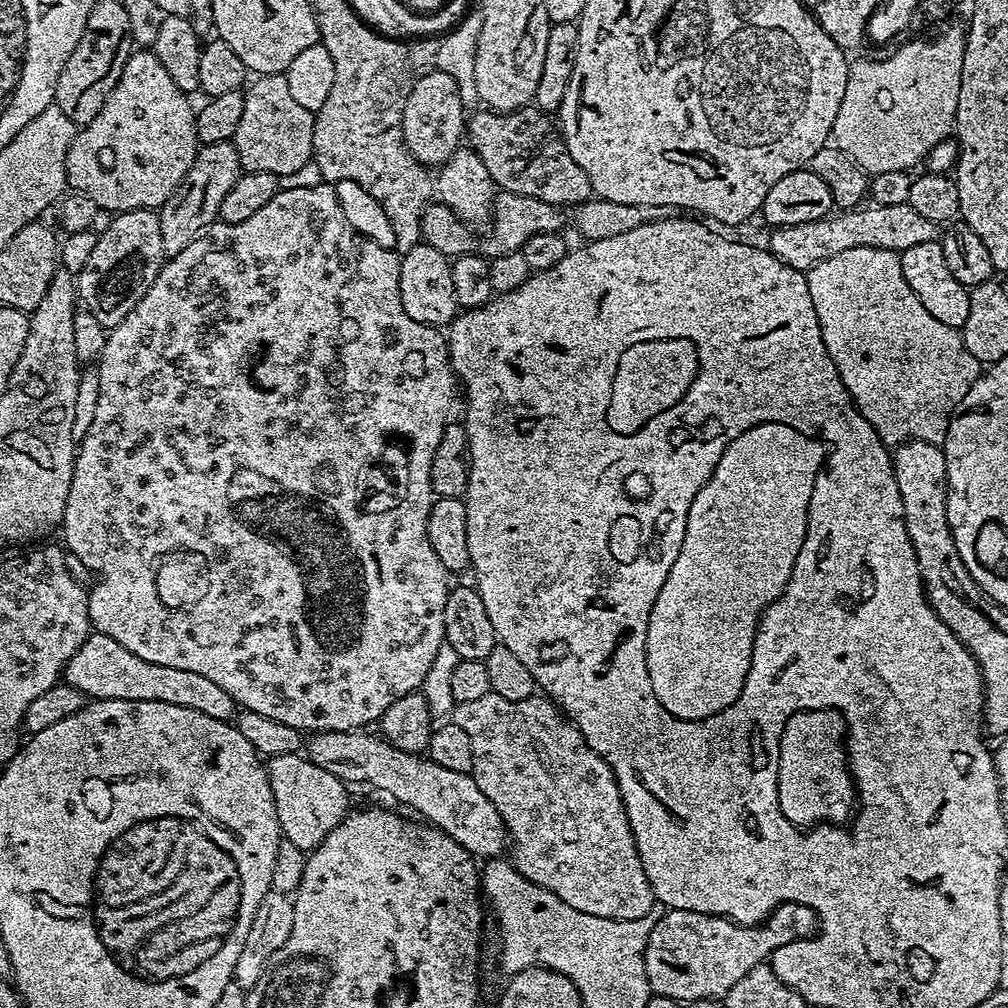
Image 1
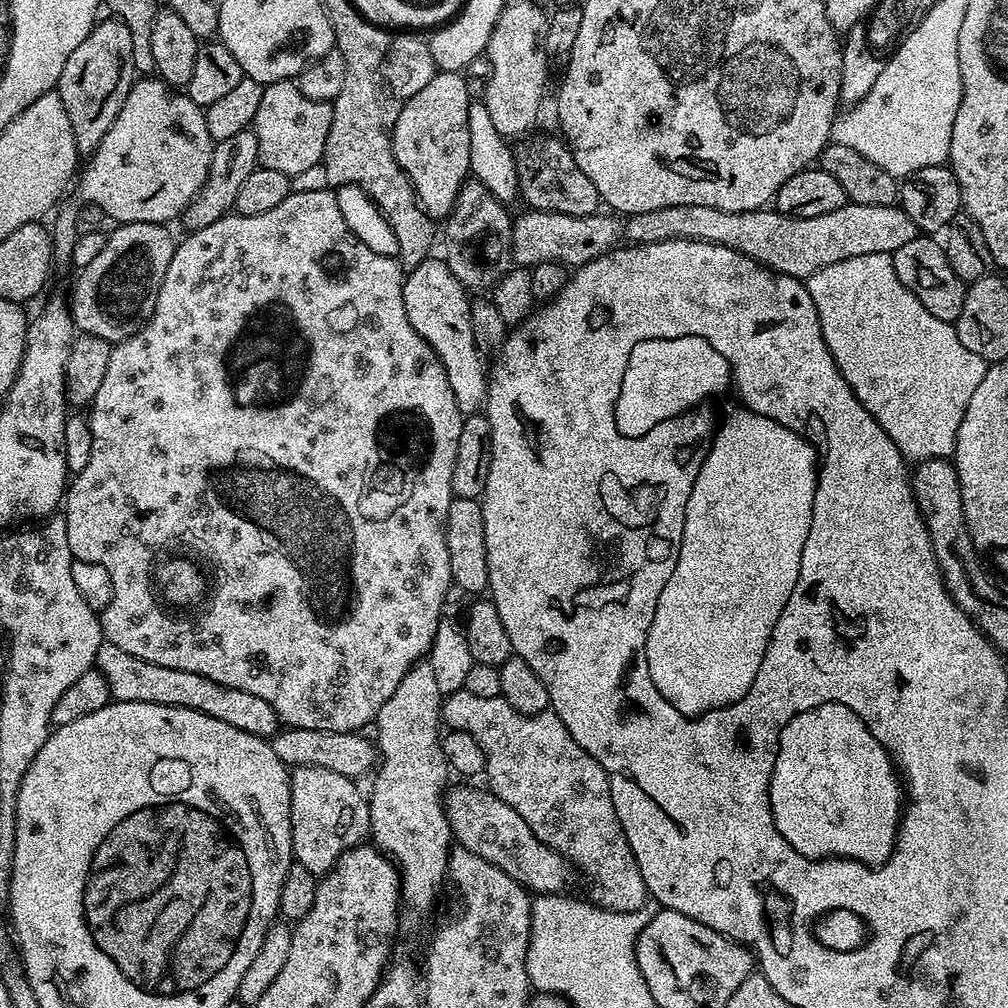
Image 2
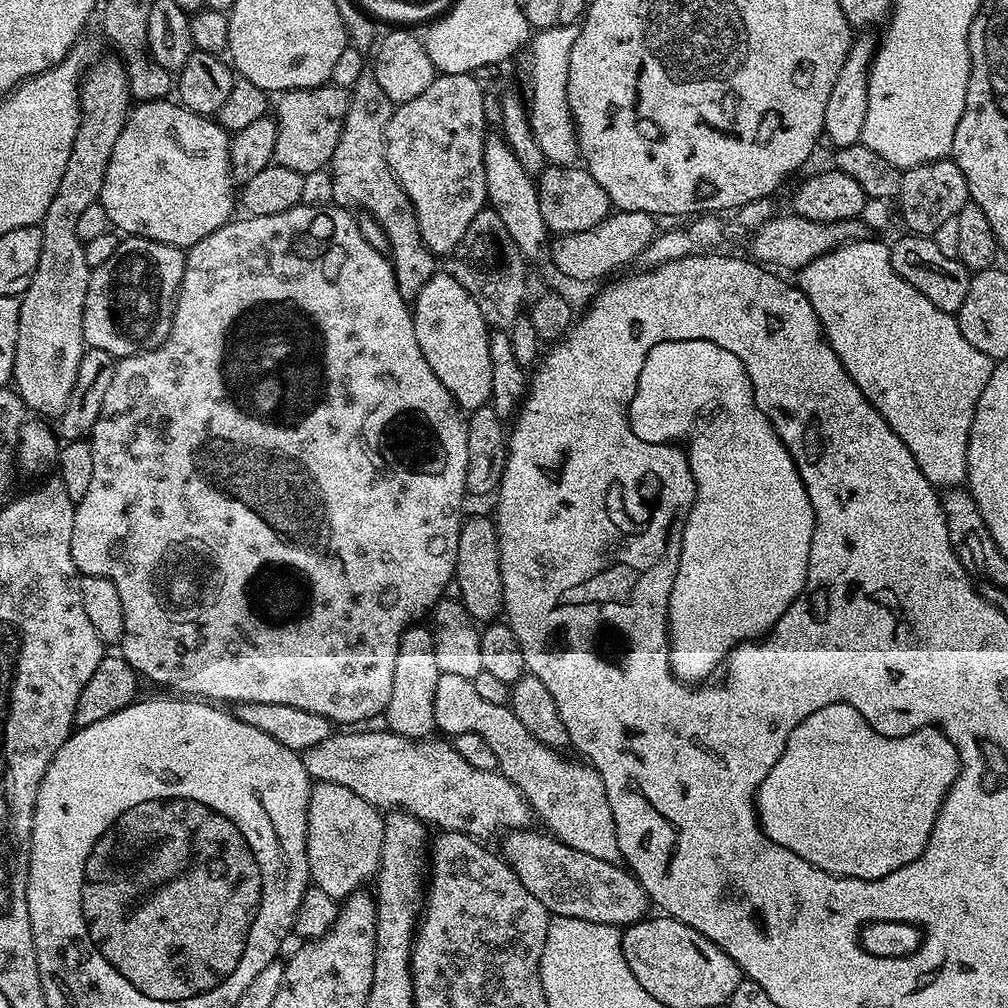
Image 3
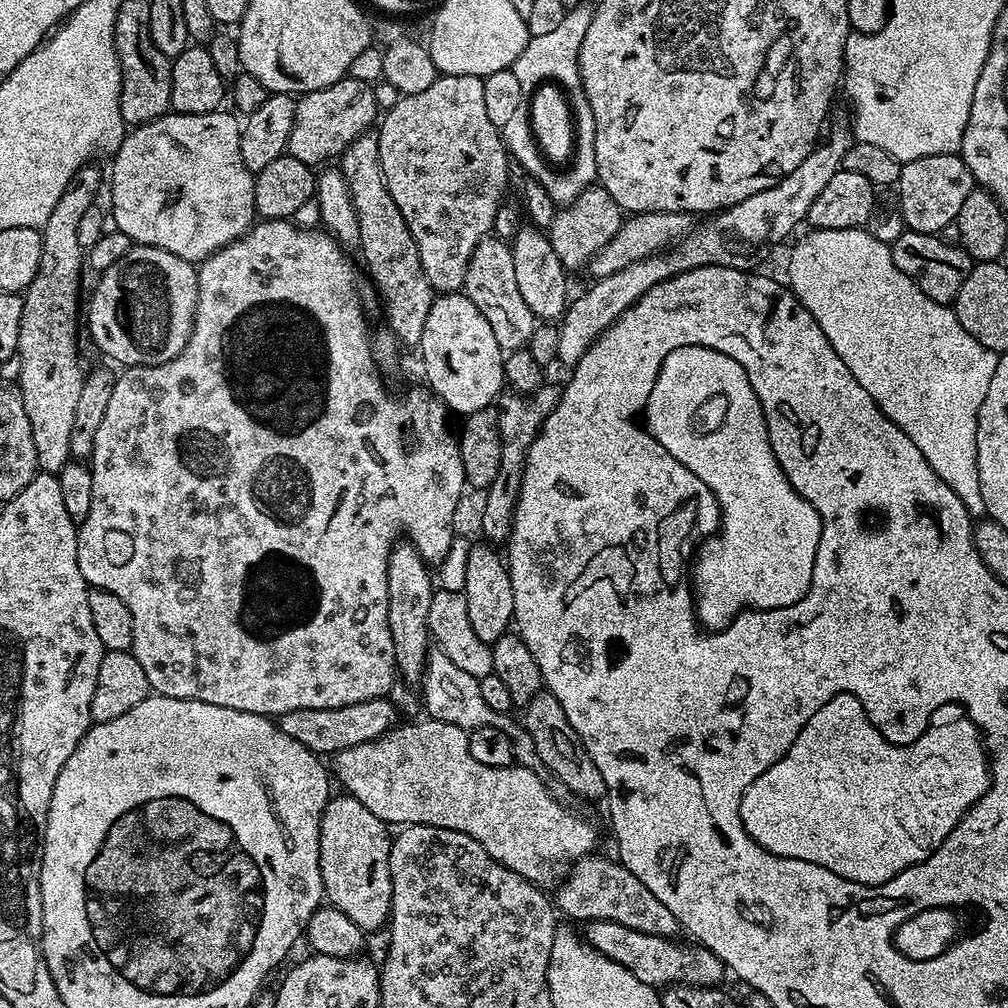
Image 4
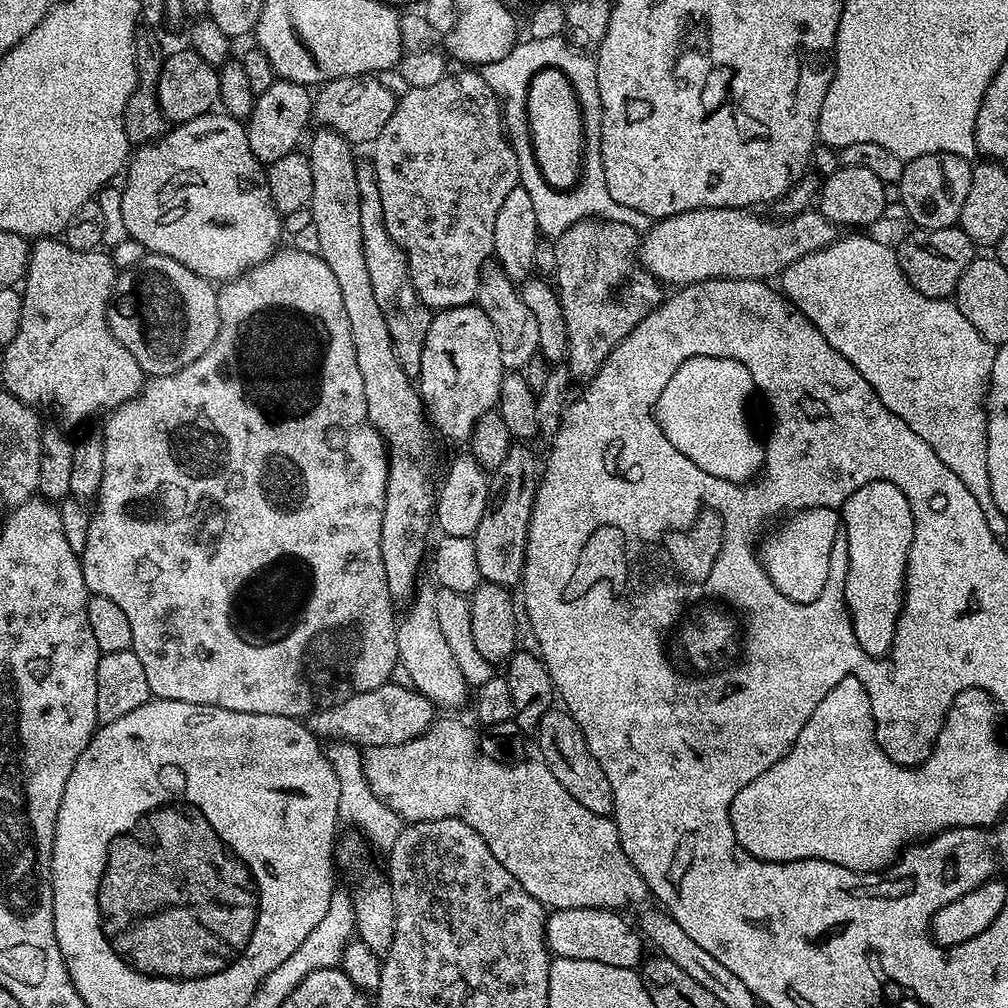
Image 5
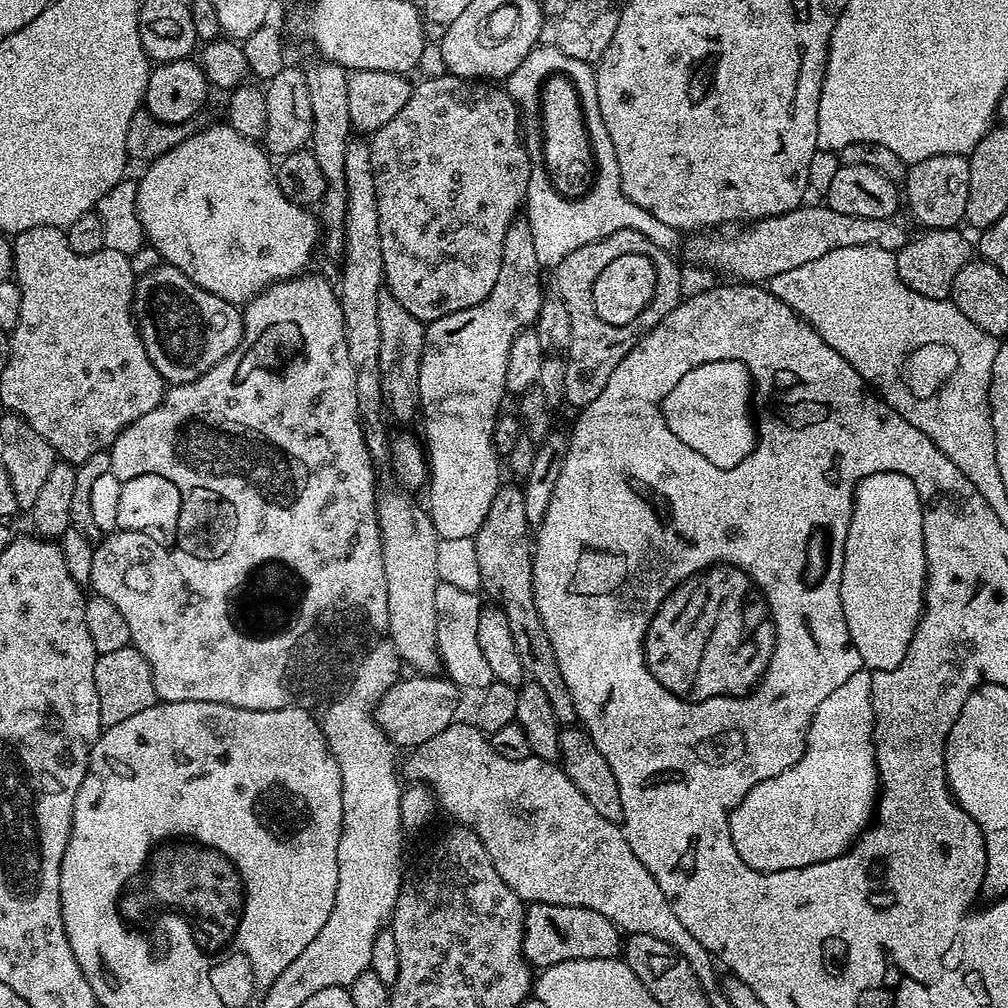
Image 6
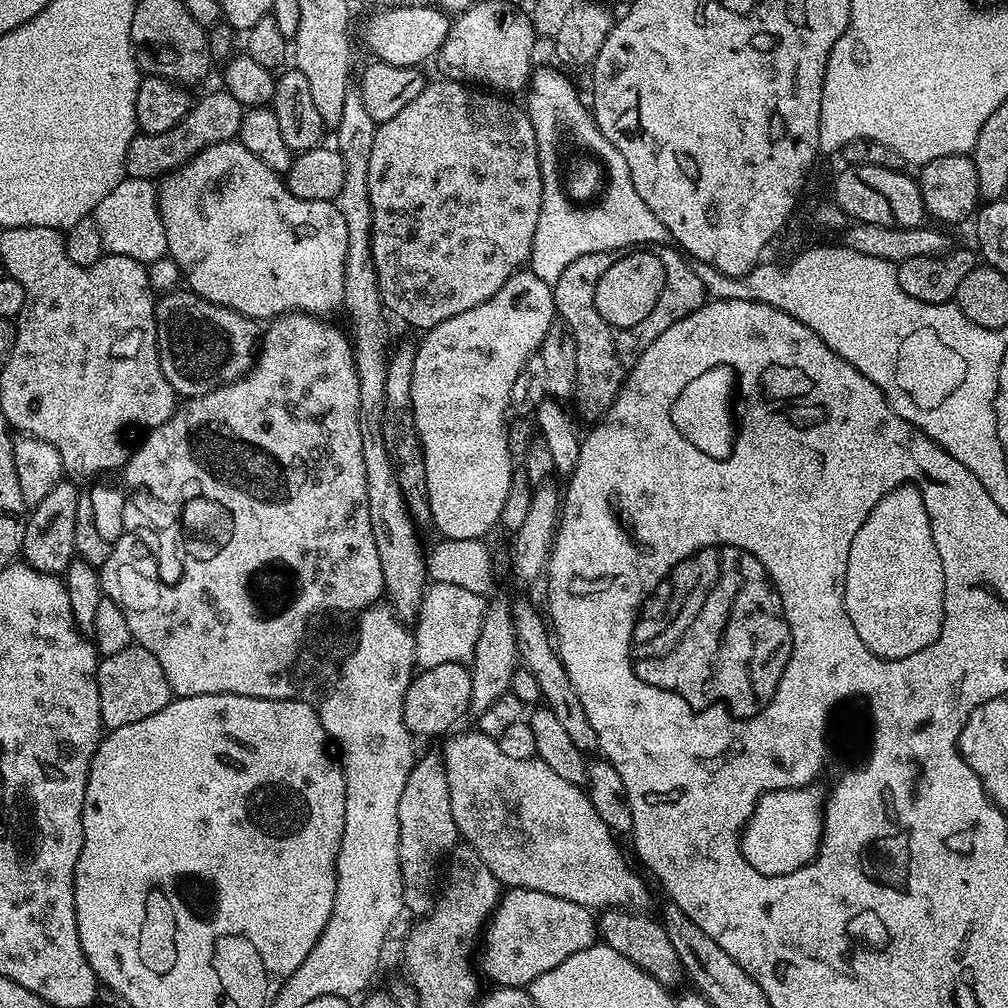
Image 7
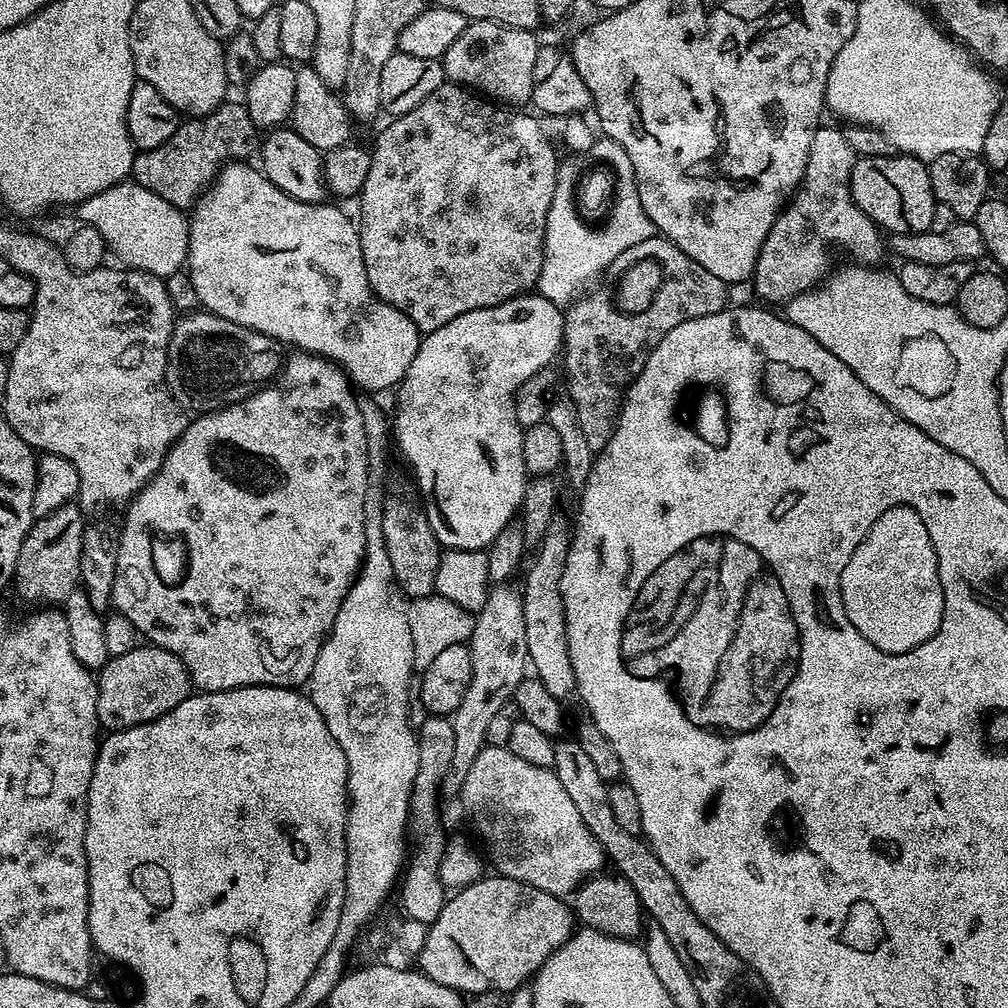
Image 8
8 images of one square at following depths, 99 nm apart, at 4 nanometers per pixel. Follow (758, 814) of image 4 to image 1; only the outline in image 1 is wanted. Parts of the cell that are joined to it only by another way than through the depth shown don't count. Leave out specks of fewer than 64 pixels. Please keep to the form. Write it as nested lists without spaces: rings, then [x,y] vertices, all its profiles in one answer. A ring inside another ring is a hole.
[[[806,708],[785,721],[778,758],[778,802],[791,824],[849,823],[854,812],[854,785],[848,770],[845,736],[844,718],[833,708]]]

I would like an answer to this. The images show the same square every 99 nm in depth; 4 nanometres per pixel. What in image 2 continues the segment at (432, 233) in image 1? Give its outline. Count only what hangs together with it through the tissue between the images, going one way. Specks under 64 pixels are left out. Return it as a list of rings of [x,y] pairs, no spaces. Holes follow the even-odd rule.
[[[524,210],[512,222],[513,261],[520,266],[558,262],[572,270],[581,268],[586,262],[606,255],[621,243],[621,221],[615,215],[607,215],[571,216],[557,212]]]

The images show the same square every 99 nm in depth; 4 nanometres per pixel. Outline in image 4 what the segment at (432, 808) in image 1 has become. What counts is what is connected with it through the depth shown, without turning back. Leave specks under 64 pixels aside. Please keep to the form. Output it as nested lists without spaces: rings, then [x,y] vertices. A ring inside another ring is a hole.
[[[600,855],[583,856],[568,869],[567,876],[555,885],[555,907],[572,920],[618,922],[630,926],[630,930],[642,930],[642,934],[679,937],[682,929],[674,914],[670,914],[670,910],[666,910],[666,906],[662,906],[662,902],[658,902],[658,898],[654,898],[654,894],[650,894],[623,864]]]

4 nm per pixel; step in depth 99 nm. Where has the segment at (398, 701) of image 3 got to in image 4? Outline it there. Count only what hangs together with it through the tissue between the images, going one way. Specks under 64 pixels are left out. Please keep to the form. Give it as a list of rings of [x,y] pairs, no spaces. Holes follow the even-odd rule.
[[[411,542],[393,543],[388,559],[388,621],[390,634],[394,638],[394,658],[399,679],[408,684],[419,685],[424,679],[424,667],[430,651],[428,619],[430,618],[430,598],[434,591],[434,576],[429,565],[418,554]]]

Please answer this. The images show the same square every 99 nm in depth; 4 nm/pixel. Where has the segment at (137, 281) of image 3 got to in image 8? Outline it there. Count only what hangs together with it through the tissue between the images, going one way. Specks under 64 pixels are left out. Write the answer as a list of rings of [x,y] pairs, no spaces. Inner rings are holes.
[[[192,310],[172,327],[166,362],[166,382],[172,396],[189,413],[203,414],[224,408],[275,381],[282,371],[281,345],[266,334],[238,326],[218,314]]]

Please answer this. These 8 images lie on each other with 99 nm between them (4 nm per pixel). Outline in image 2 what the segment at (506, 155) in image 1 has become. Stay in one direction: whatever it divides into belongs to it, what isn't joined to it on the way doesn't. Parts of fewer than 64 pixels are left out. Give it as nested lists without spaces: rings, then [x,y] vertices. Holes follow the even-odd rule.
[[[533,135],[519,149],[515,149],[517,166],[517,182],[520,184],[519,199],[528,203],[529,209],[538,212],[557,212],[571,216],[595,216],[602,201],[598,190],[594,190],[594,182],[578,170],[578,162],[574,162],[572,152],[563,139],[555,140],[552,136]]]

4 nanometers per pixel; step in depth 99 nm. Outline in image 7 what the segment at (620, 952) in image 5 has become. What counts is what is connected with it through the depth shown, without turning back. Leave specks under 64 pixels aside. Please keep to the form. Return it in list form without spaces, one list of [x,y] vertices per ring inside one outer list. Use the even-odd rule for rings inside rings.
[[[508,888],[500,897],[499,904],[492,914],[482,933],[482,948],[479,971],[489,976],[493,985],[502,988],[528,988],[534,978],[546,974],[546,970],[554,970],[570,954],[578,954],[578,950],[586,950],[598,940],[598,920],[593,909],[578,906],[578,902],[566,902],[566,898],[554,898],[554,894],[542,894],[538,890],[525,888]]]

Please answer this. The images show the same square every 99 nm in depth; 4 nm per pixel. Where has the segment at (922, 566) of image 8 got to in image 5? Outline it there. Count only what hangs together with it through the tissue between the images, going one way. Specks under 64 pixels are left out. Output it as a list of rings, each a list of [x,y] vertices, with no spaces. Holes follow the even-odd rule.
[[[885,480],[853,488],[842,505],[842,544],[848,547],[848,573],[844,576],[847,615],[858,646],[877,658],[887,657],[896,638],[896,623],[904,608],[908,551],[915,533],[910,502]]]

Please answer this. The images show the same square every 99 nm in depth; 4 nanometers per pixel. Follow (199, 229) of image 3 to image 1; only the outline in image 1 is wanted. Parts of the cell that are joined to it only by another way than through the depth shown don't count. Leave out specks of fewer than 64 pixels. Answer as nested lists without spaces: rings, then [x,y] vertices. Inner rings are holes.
[[[136,50],[133,56],[129,55],[102,110],[98,110],[92,121],[83,125],[70,142],[70,150],[66,154],[68,188],[86,194],[97,209],[113,214],[143,208],[159,210],[170,194],[174,194],[182,178],[186,178],[186,170],[190,170],[198,151],[196,112],[188,100],[191,100],[189,93],[174,84],[152,50]]]

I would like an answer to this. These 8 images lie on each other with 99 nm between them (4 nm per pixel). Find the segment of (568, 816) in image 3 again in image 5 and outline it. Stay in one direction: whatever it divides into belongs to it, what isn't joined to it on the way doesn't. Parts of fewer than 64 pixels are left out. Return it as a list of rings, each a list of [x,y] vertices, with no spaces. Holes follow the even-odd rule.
[[[421,583],[407,605],[408,613],[399,617],[396,626],[399,667],[408,675],[407,683],[420,692],[437,709],[460,708],[469,703],[470,685],[462,678],[462,669],[454,658],[450,645],[438,630],[438,610],[434,610],[437,585]]]

